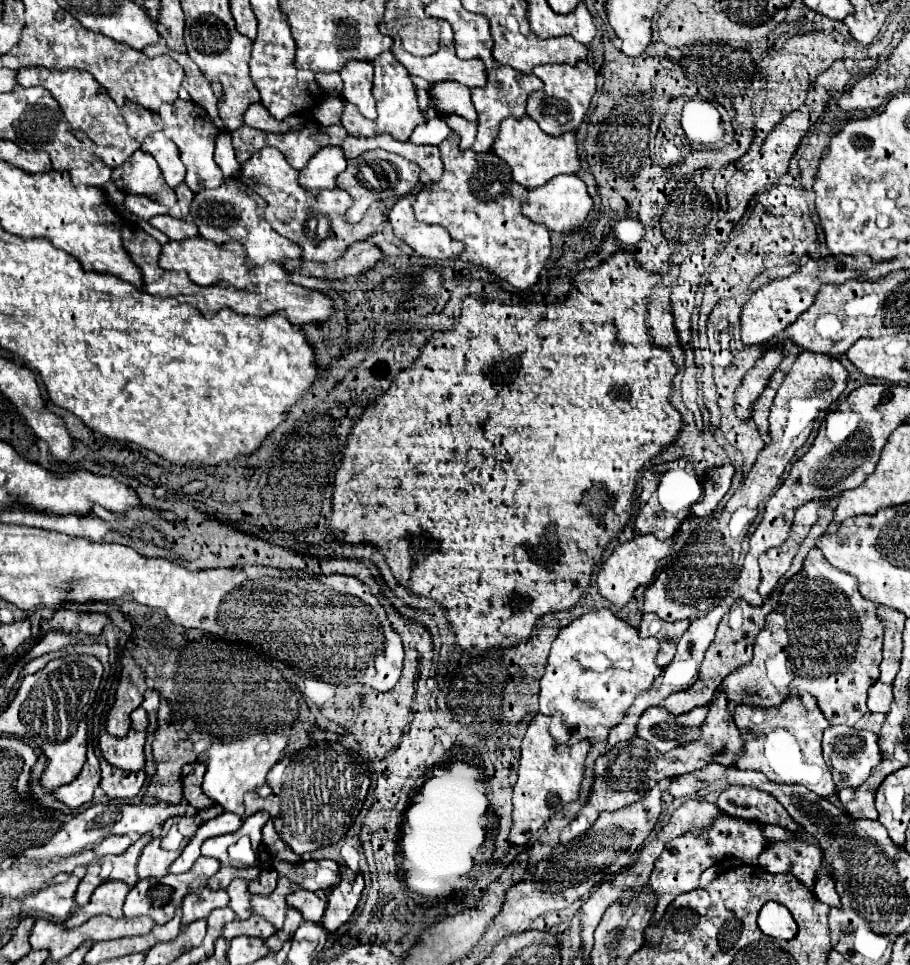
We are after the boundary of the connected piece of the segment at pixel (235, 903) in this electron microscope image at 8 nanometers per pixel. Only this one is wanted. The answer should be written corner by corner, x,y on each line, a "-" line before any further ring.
232,880
232,884
228,886
228,896
230,896
230,908
236,912
236,916
240,920
246,920
252,914
252,906
250,906
250,898
252,894
248,892
248,882
246,880

